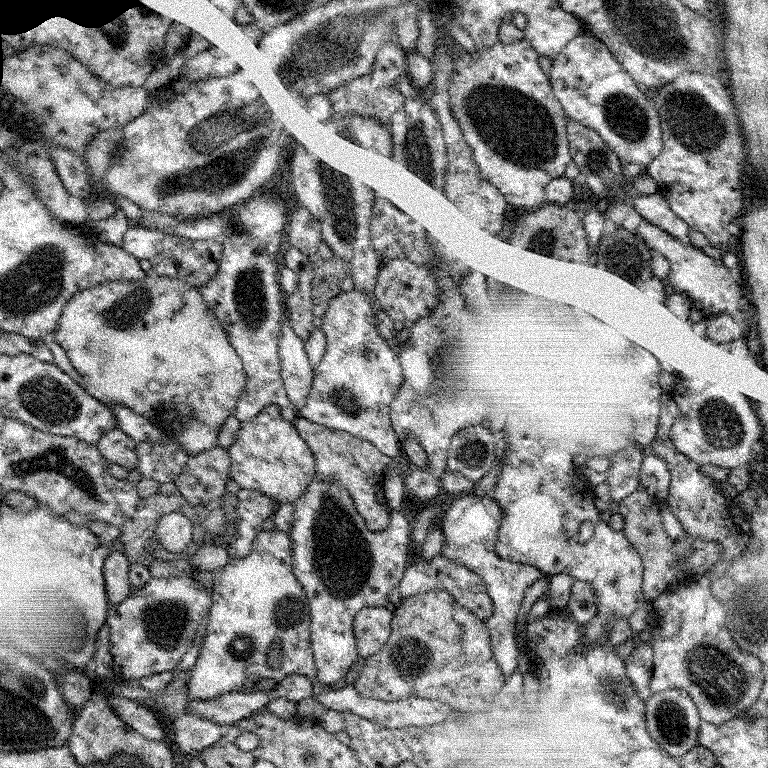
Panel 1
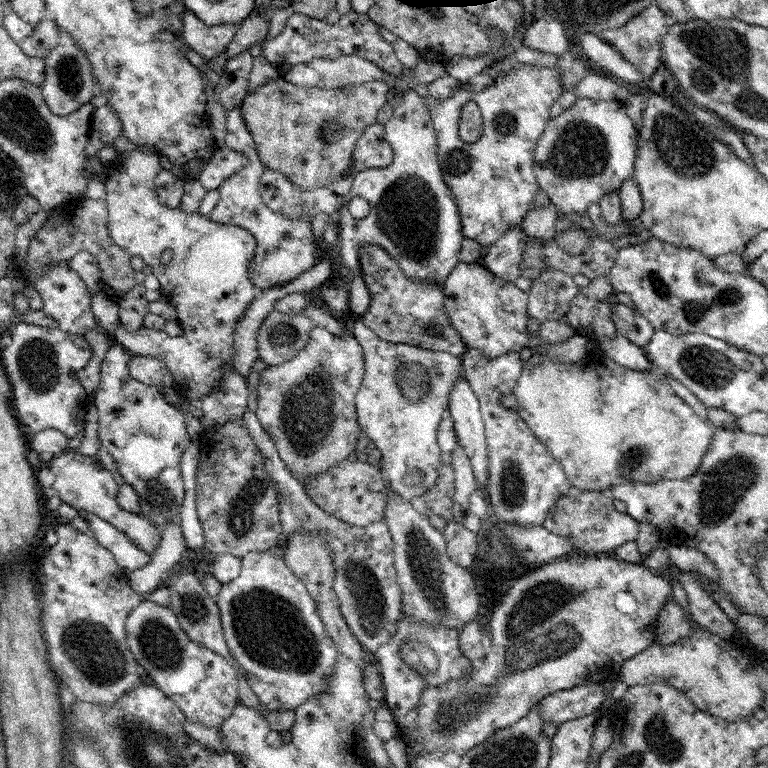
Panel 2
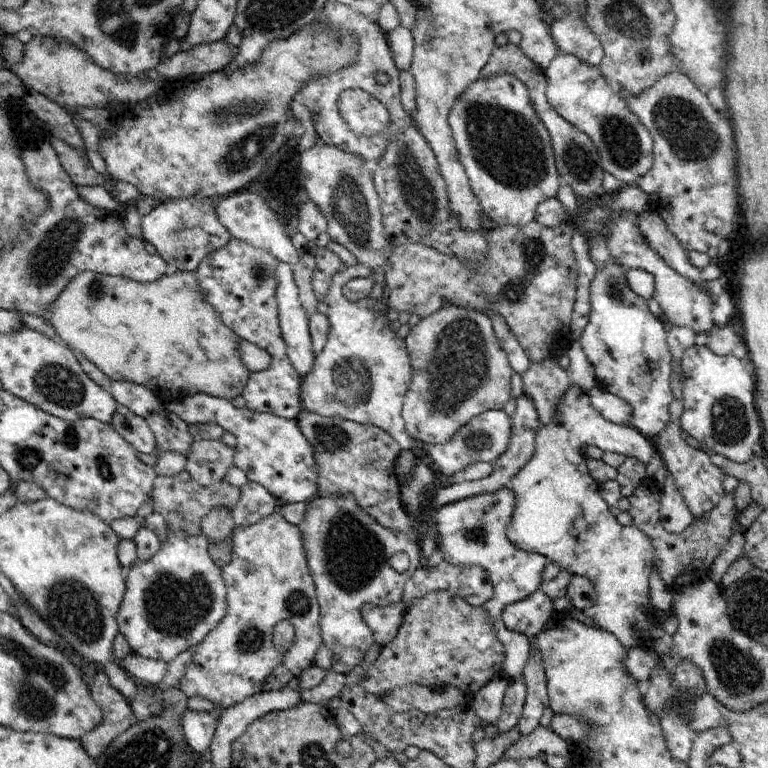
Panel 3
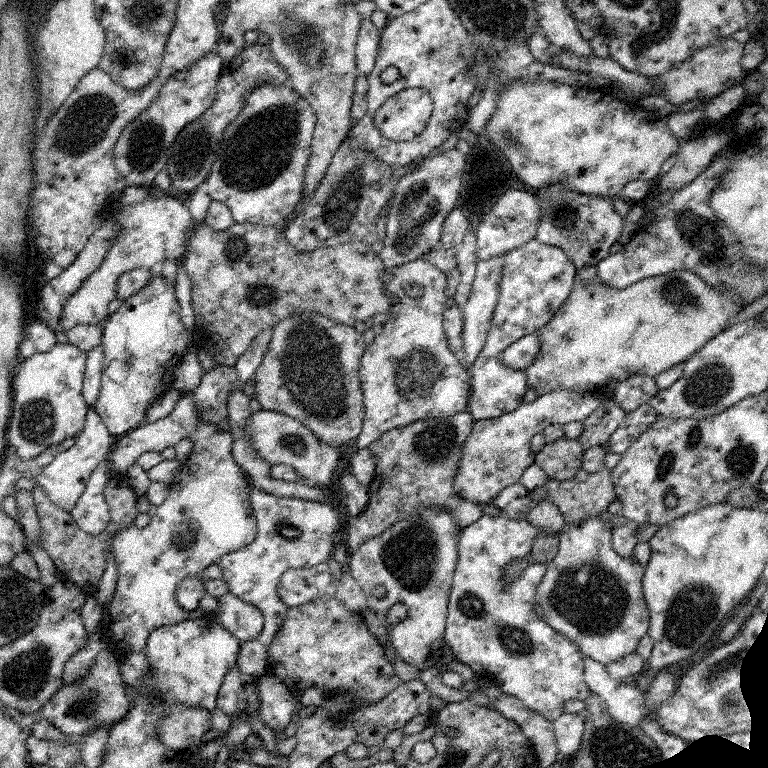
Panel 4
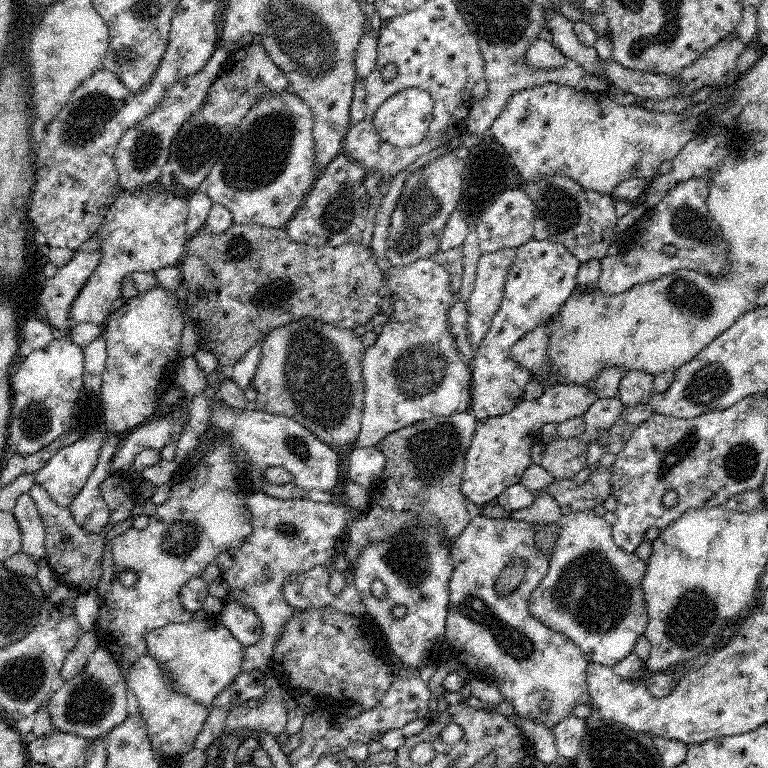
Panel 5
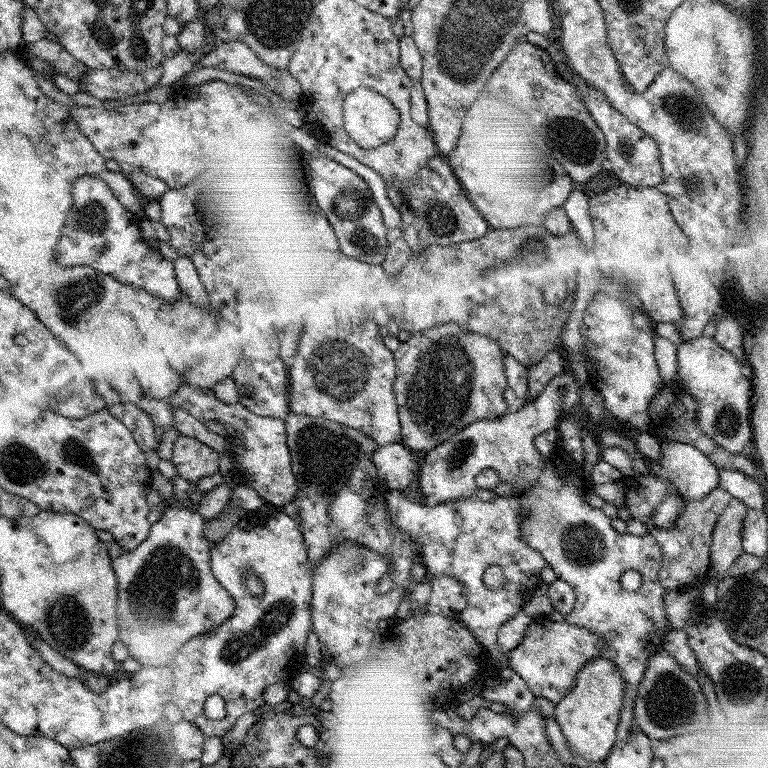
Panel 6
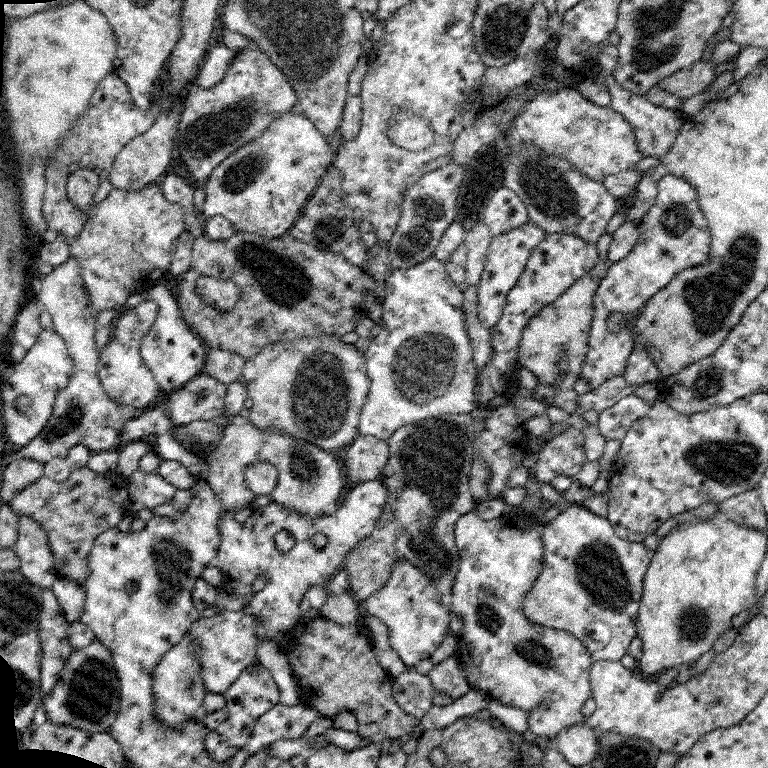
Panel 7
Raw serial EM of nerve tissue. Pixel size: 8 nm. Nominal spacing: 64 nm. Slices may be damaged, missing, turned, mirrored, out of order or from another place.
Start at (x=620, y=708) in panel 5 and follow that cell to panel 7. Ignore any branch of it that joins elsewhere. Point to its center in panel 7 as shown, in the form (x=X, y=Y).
(x=673, y=720)

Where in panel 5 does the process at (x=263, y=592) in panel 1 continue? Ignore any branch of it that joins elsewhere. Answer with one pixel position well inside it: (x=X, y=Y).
(x=497, y=567)

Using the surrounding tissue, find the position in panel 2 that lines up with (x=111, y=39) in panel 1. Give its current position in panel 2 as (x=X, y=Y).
(x=662, y=733)

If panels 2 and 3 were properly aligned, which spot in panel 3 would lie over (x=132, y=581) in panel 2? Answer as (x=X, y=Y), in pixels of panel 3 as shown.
(x=644, y=200)

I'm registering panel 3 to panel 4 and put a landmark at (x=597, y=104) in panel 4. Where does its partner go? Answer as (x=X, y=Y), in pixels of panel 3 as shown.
(x=170, y=104)

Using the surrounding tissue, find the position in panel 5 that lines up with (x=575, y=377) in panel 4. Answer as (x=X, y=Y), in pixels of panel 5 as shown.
(x=575, y=377)

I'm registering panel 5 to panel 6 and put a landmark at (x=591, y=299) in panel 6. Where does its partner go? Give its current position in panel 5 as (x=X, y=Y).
(x=168, y=298)

